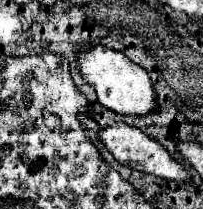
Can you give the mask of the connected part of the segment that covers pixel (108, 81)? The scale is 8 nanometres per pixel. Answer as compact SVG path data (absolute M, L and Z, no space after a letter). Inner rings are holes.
M94 46L92 50L78 54L78 66L84 80L96 88L98 102L108 110L126 116L146 116L158 110L156 90L148 72L142 66L134 64L130 58L126 58L122 52L104 46Z

